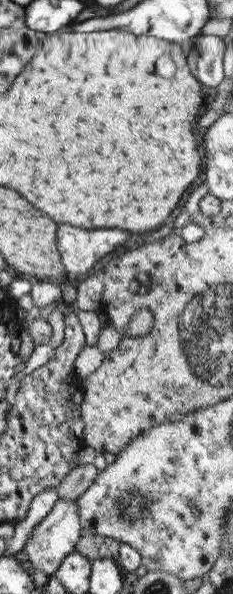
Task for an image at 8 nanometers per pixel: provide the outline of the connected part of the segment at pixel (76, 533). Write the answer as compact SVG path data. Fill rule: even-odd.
M57 498L53 504L53 508L47 512L47 516L37 523L37 526L31 529L31 535L27 537L23 552L29 560L29 568L31 570L39 570L47 577L53 575L61 561L74 551L78 538L81 535L81 526L79 526L79 512L77 512L77 504L75 500L63 500Z

